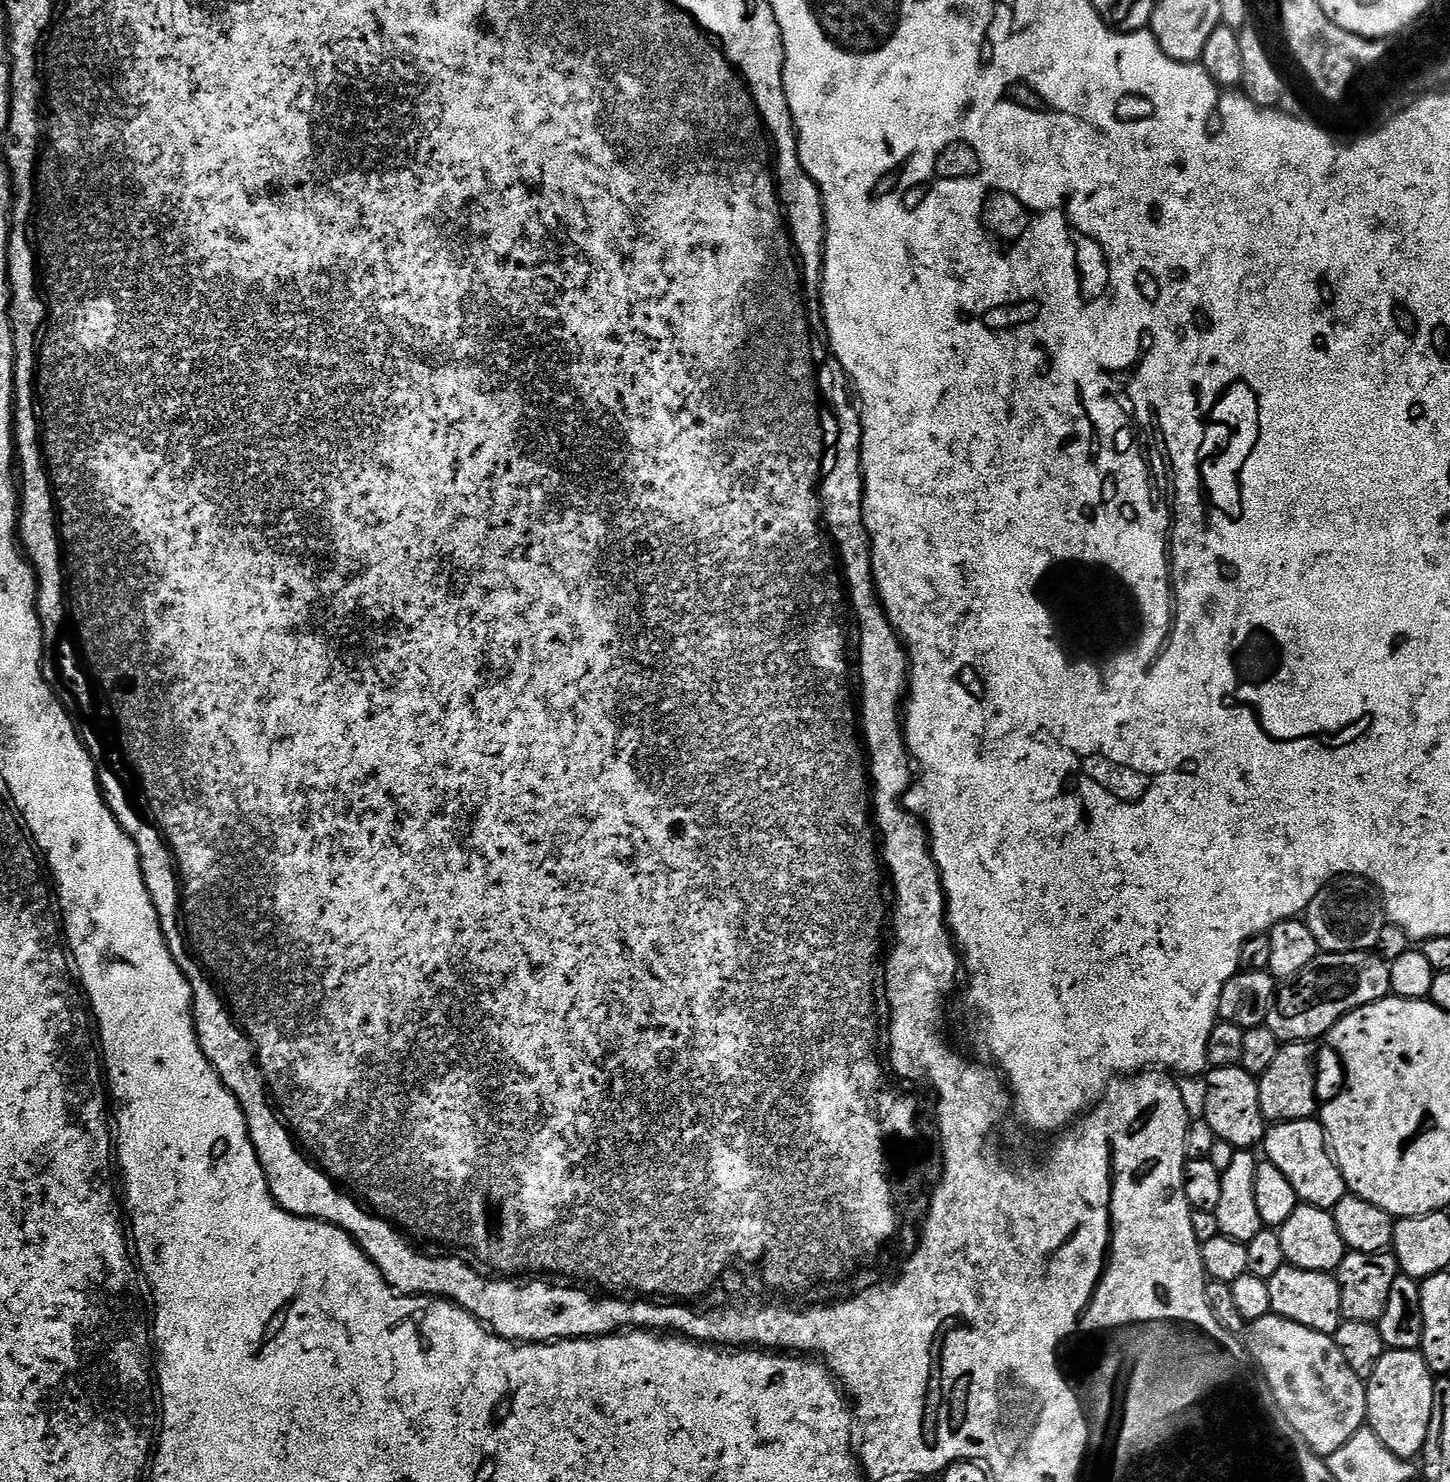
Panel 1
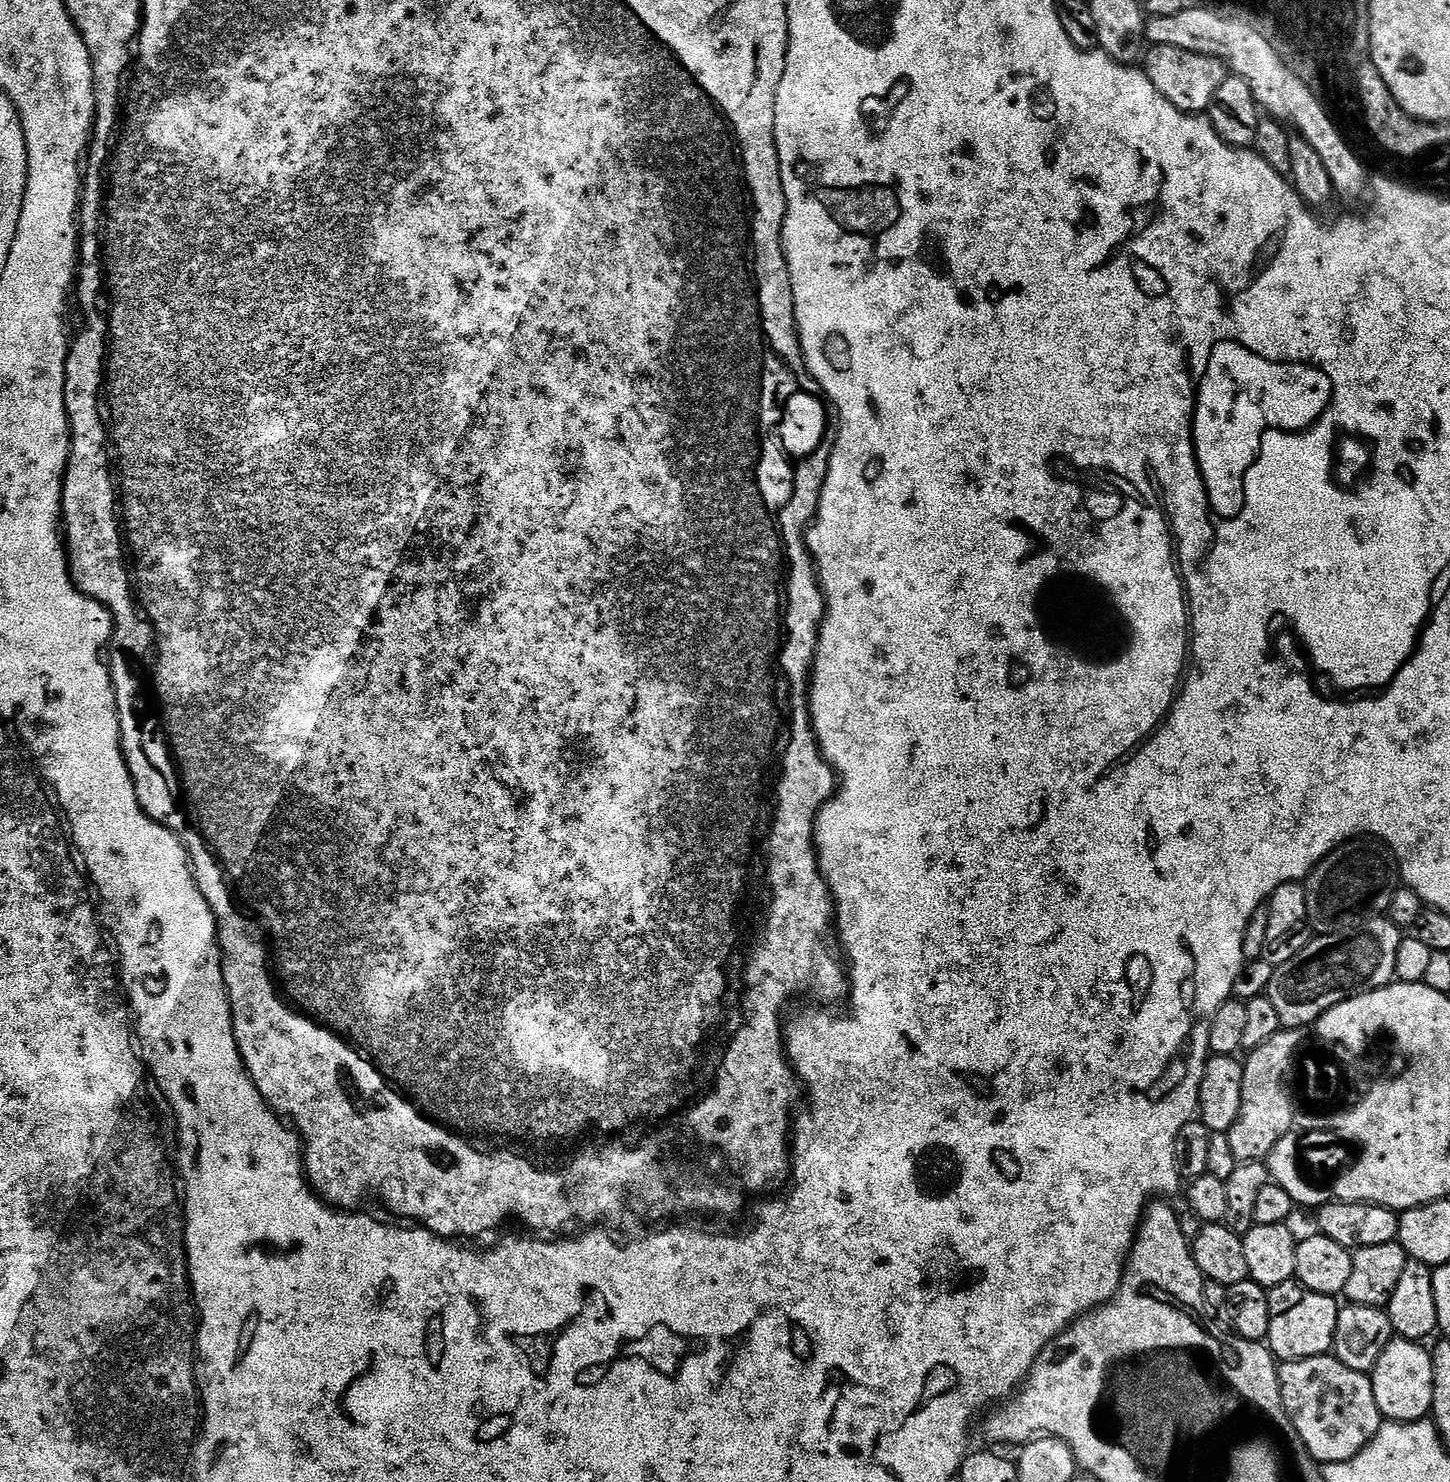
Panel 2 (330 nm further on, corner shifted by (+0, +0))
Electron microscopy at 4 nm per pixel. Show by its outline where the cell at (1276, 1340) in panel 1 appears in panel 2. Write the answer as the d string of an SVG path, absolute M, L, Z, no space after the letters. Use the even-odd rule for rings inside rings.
M1334 1354L1286 1360L1279 1365L1280 1389L1282 1402L1286 1406L1286 1414L1290 1414L1290 1422L1294 1422L1294 1430L1306 1442L1306 1450L1323 1466L1334 1462L1346 1462L1354 1458L1378 1434L1382 1417L1378 1410L1378 1402L1374 1402L1374 1386L1372 1377L1367 1372L1350 1370Z

